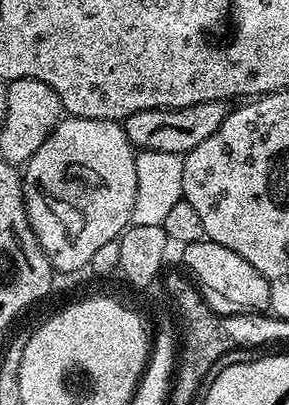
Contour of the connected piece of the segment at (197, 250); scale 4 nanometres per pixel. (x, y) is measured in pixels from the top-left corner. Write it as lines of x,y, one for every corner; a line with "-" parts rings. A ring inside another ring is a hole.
209,239
198,240
192,244
182,245
183,264
188,273
193,277
194,283
208,297
216,296
223,304
235,310
242,310
244,313
262,313
270,309
271,299
269,298
269,282
241,254
229,250
229,246
221,246

